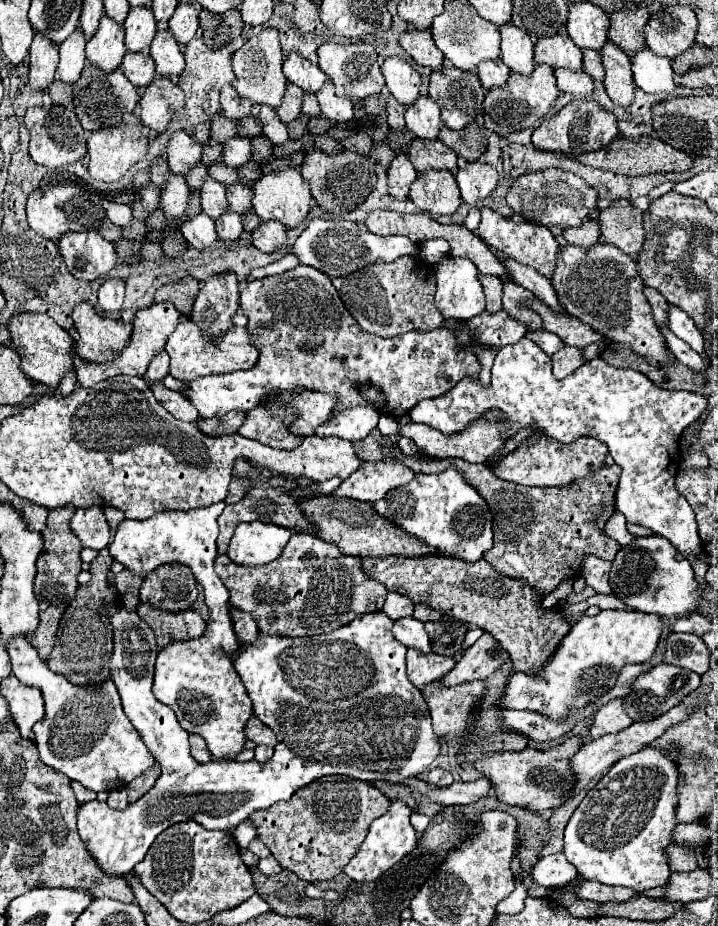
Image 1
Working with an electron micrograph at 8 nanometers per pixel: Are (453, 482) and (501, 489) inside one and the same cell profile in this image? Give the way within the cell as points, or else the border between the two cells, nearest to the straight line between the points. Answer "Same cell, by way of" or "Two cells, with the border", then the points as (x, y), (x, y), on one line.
Two cells, with the border (427, 474), (444, 472), (450, 465), (455, 465), (457, 470), (460, 470), (469, 481), (469, 484), (472, 484), (475, 490), (487, 501), (493, 516)

